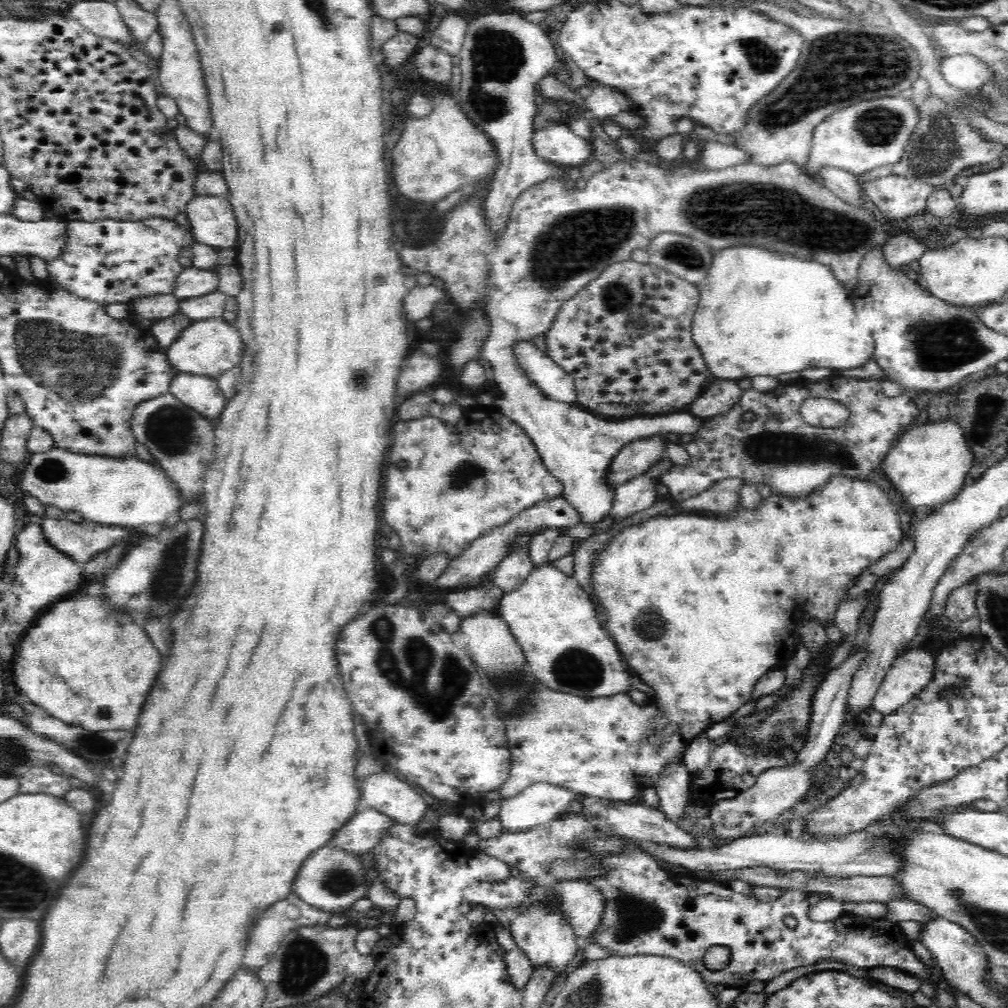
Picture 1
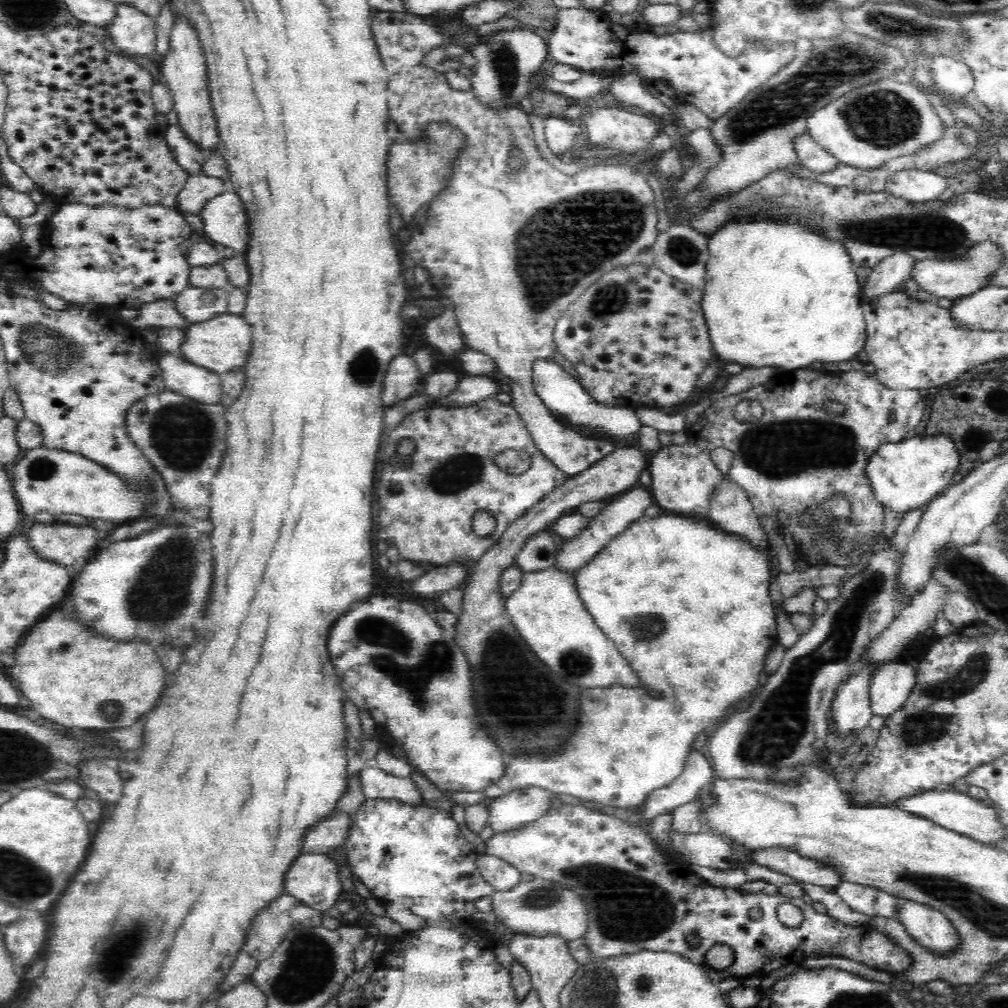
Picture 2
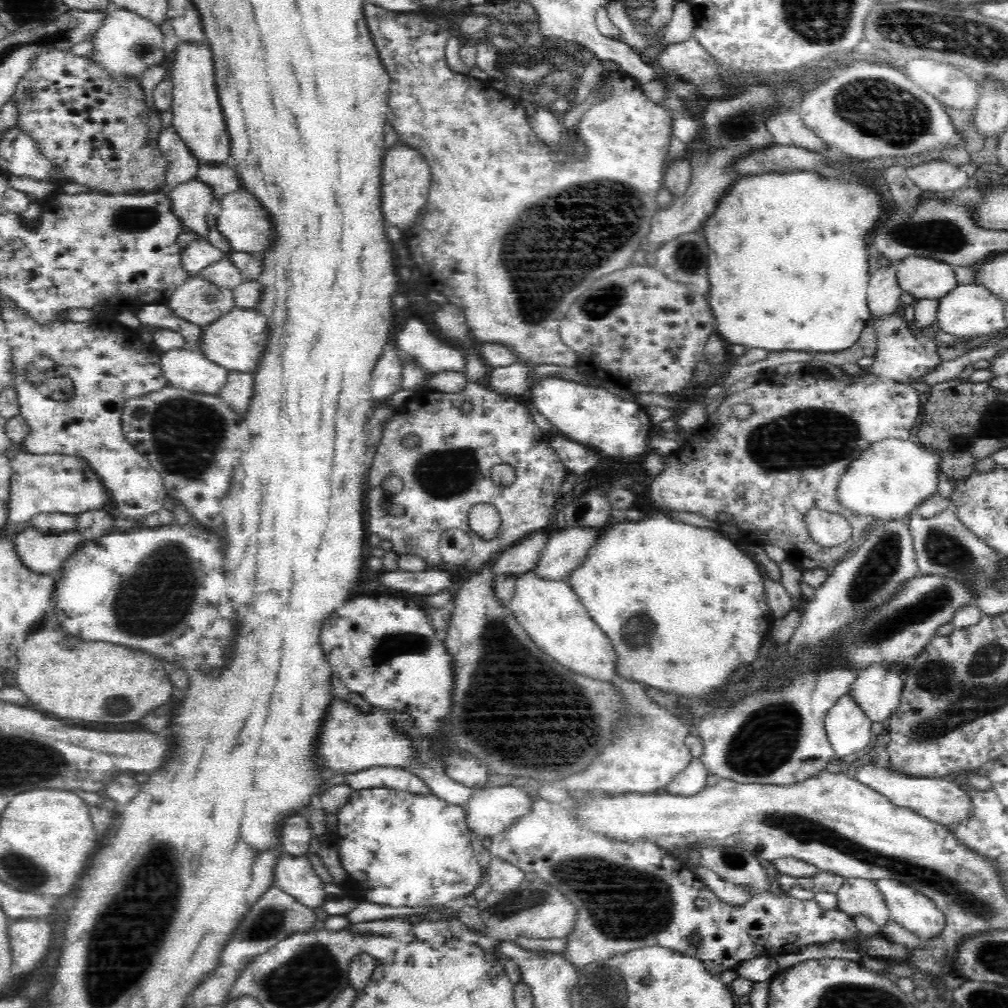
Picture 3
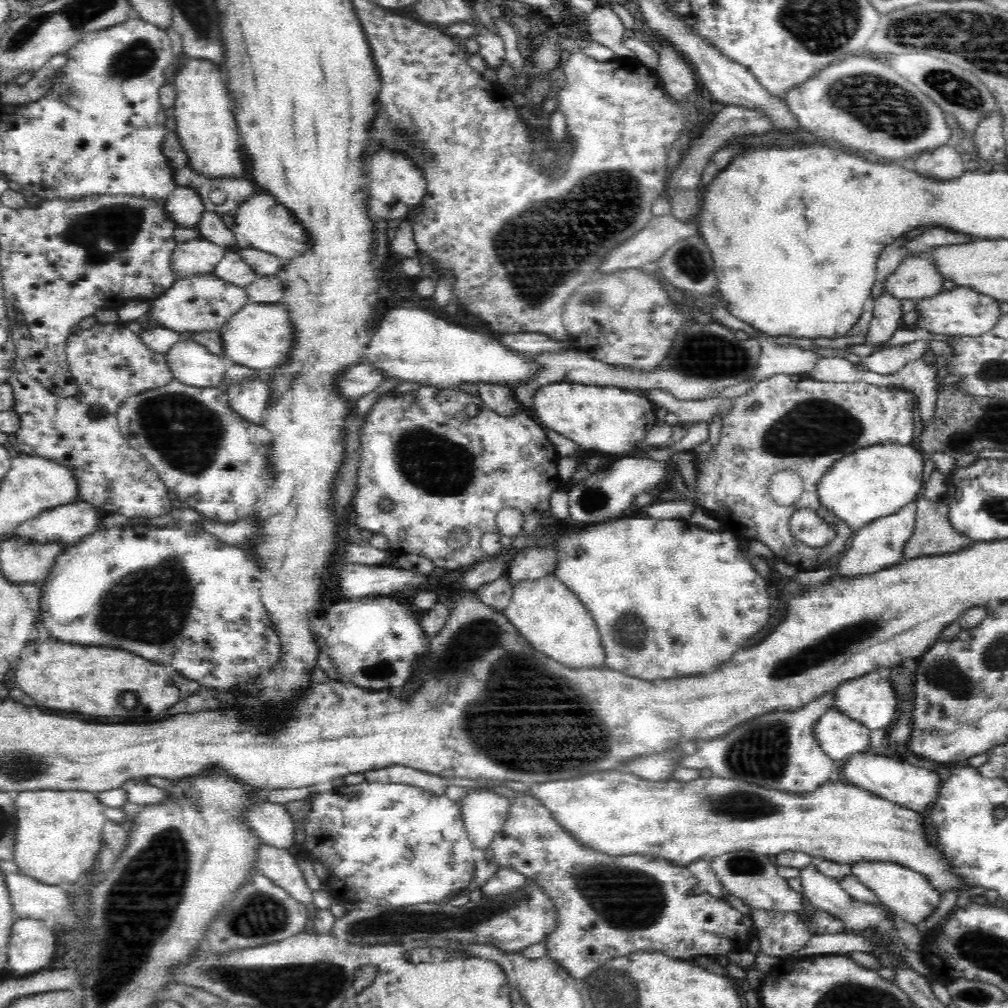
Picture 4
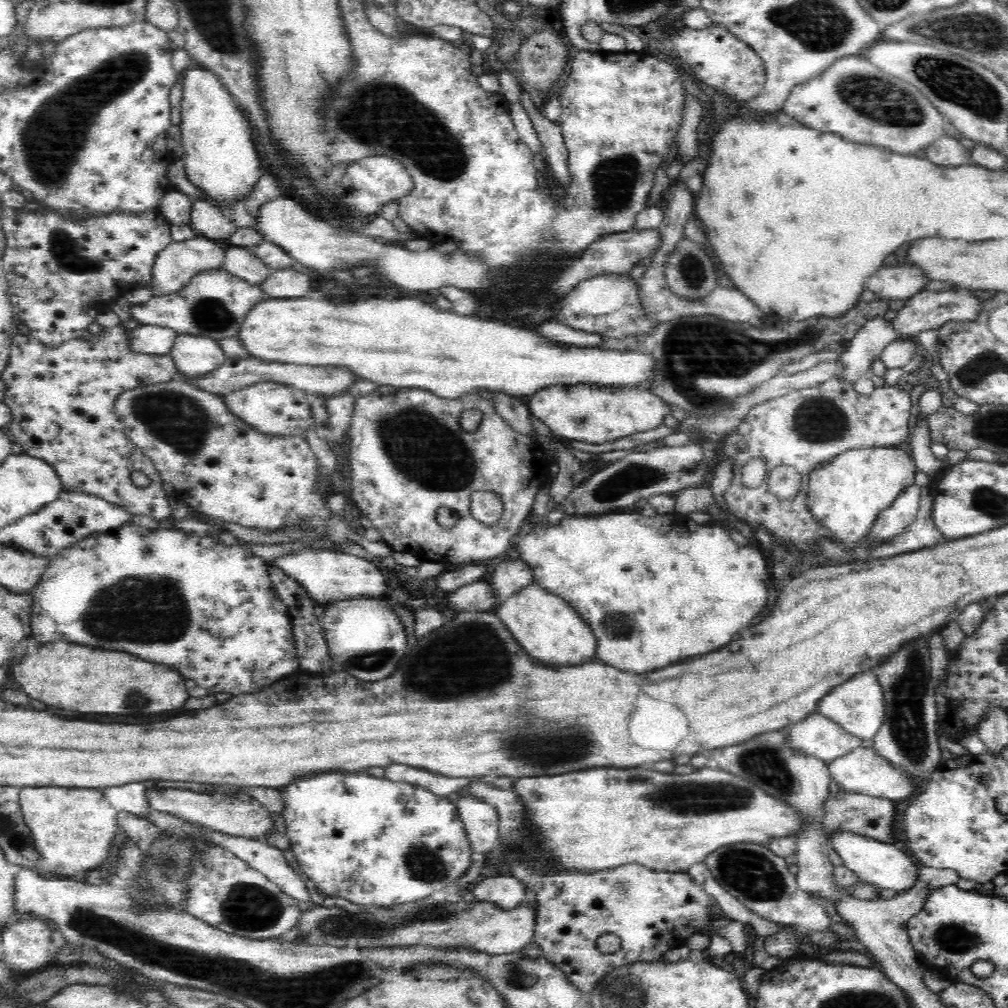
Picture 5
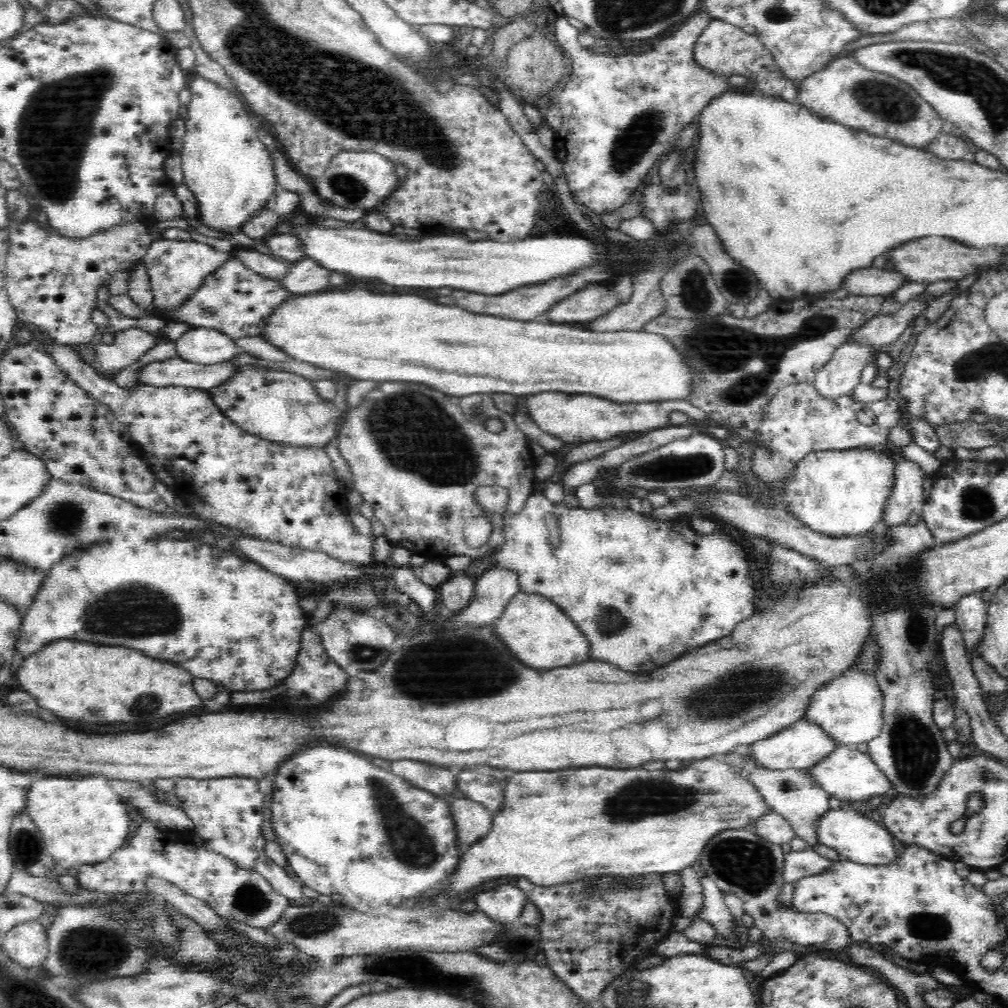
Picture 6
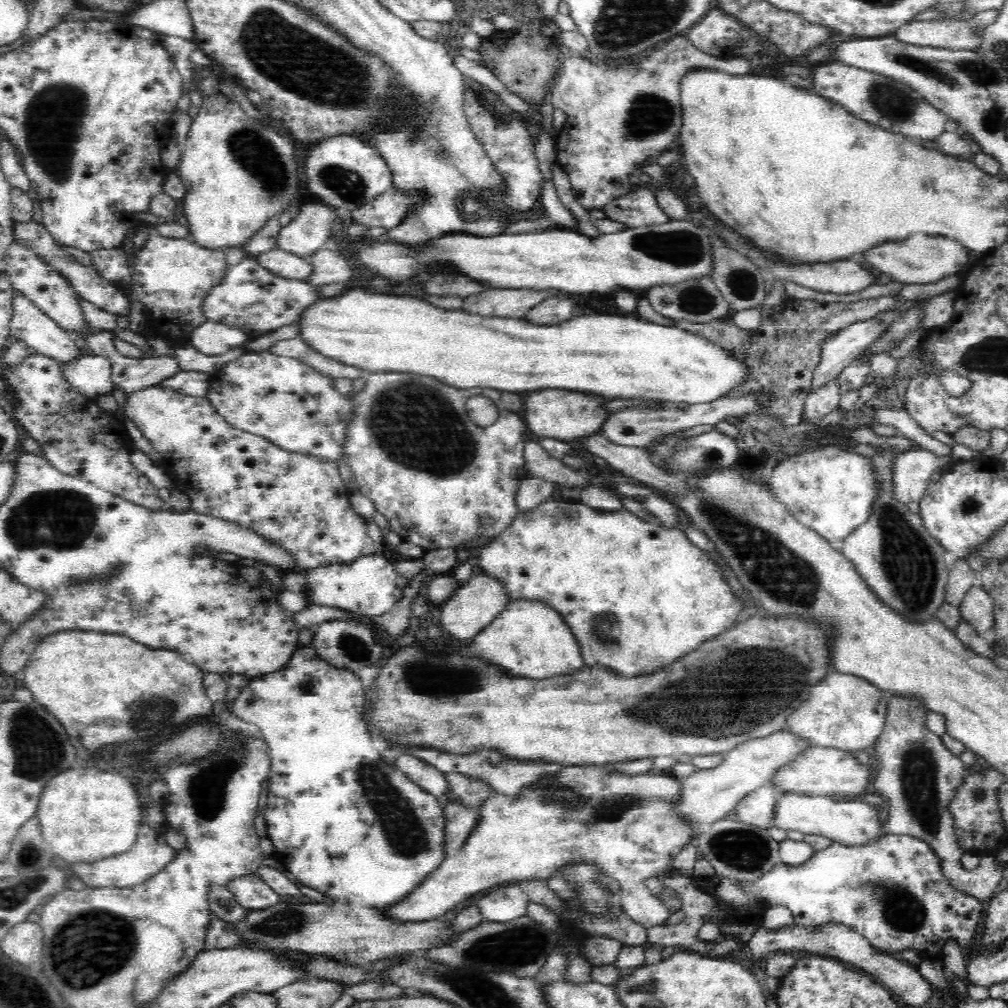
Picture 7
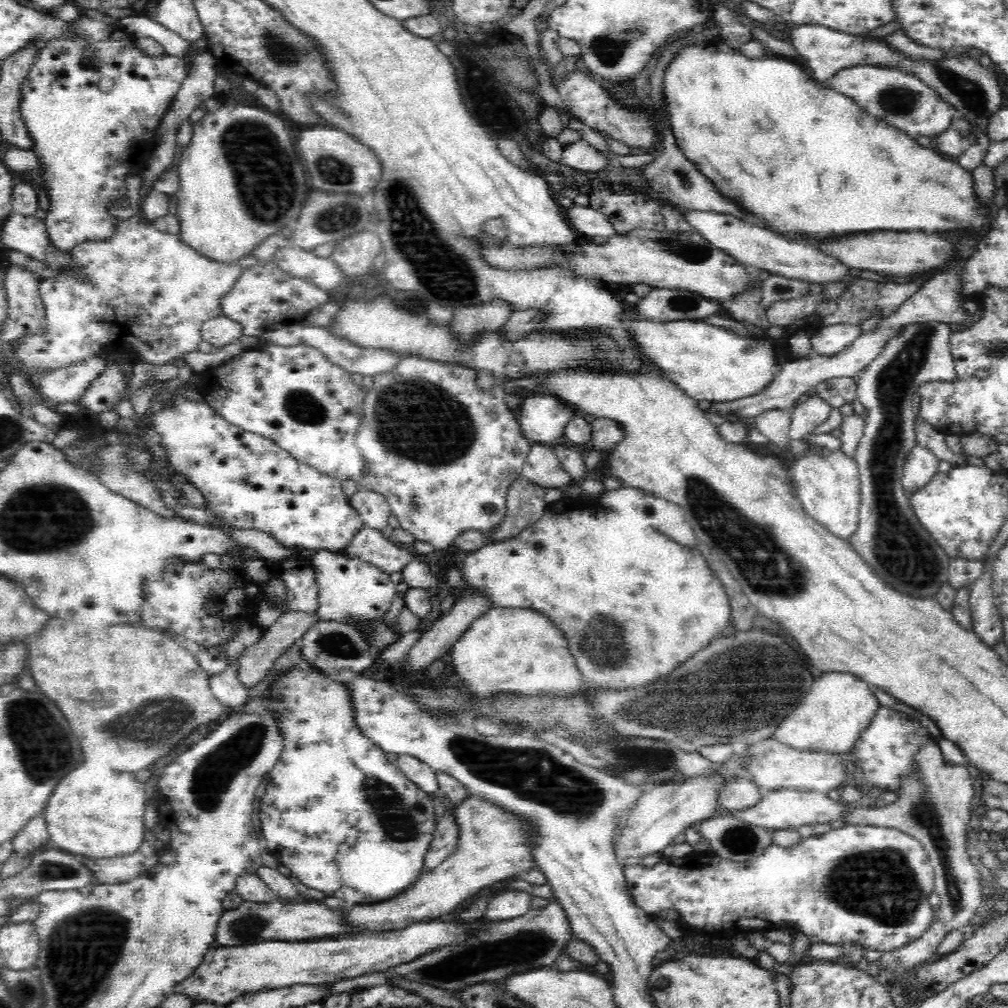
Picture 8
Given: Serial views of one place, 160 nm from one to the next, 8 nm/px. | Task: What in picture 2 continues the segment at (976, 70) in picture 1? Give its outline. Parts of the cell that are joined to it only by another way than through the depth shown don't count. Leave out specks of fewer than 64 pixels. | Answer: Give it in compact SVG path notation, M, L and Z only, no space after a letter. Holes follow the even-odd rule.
M946 55L933 57L929 62L929 72L934 91L938 93L961 98L973 91L975 79L971 68L960 58Z

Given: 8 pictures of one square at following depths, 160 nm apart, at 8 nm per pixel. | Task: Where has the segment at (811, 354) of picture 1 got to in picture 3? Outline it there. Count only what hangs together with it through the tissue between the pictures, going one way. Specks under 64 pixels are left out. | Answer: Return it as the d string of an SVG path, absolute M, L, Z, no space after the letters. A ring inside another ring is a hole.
M768 171L742 176L730 192L719 202L712 216L705 220L700 231L708 248L709 307L718 322L718 332L730 344L744 344L754 349L808 350L808 352L844 352L857 342L862 329L870 326L871 314L867 304L868 280L873 271L873 259L866 245L867 232L872 230L882 215L882 191L876 189L877 181L868 181L857 173L824 177L814 171Z

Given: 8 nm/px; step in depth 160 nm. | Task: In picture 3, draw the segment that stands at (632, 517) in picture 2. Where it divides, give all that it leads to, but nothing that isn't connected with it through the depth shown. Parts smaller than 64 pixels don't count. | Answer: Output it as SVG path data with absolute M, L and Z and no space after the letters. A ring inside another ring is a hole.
M612 517L600 527L567 527L561 531L550 531L542 556L531 571L546 579L566 579L586 560L590 549L597 543L599 534L606 527L618 523L622 522Z

